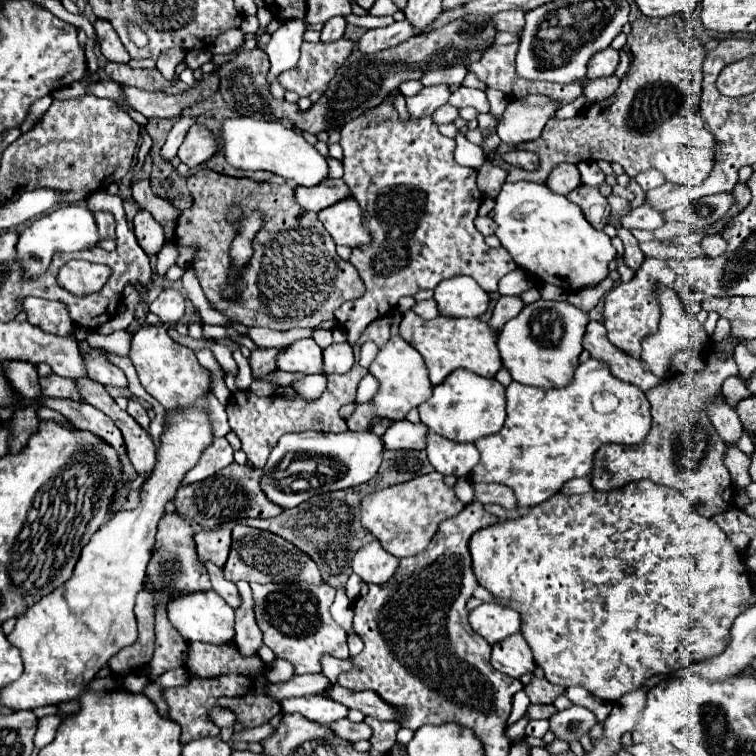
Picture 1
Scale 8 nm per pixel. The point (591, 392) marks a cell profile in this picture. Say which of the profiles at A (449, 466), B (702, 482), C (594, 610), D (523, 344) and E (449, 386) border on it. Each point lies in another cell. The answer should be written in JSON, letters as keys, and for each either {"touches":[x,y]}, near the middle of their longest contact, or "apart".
{"A":{"touches":[479,458]},"B":{"touches":[626,444]},"C":{"touches":[543,501]},"D":{"touches":[549,388]},"E":{"touches":[504,421]}}

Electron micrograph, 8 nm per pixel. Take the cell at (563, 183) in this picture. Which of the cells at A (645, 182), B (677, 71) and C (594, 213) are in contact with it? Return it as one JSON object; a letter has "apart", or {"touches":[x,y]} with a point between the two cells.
{"A":"apart","B":{"touches":[557,165]},"C":{"touches":[573,189]}}

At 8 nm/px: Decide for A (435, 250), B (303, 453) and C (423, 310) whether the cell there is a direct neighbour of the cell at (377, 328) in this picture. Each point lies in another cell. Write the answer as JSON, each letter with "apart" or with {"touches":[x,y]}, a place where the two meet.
{"A":{"touches":[367,326]},"B":{"touches":[299,432]},"C":"apart"}

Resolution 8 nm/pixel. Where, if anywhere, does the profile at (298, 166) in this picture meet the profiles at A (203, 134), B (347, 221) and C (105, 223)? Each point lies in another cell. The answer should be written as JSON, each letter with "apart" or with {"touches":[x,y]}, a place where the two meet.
{"A":{"touches":[219,143]},"B":"apart","C":"apart"}

